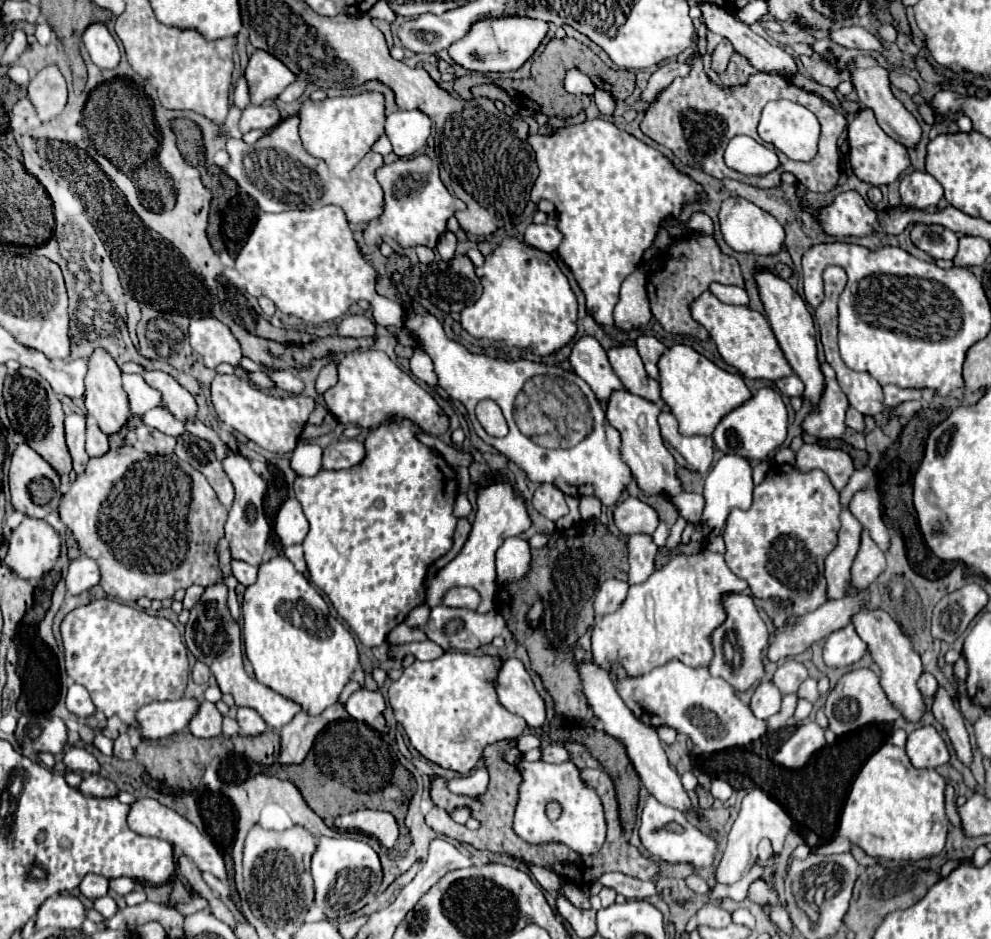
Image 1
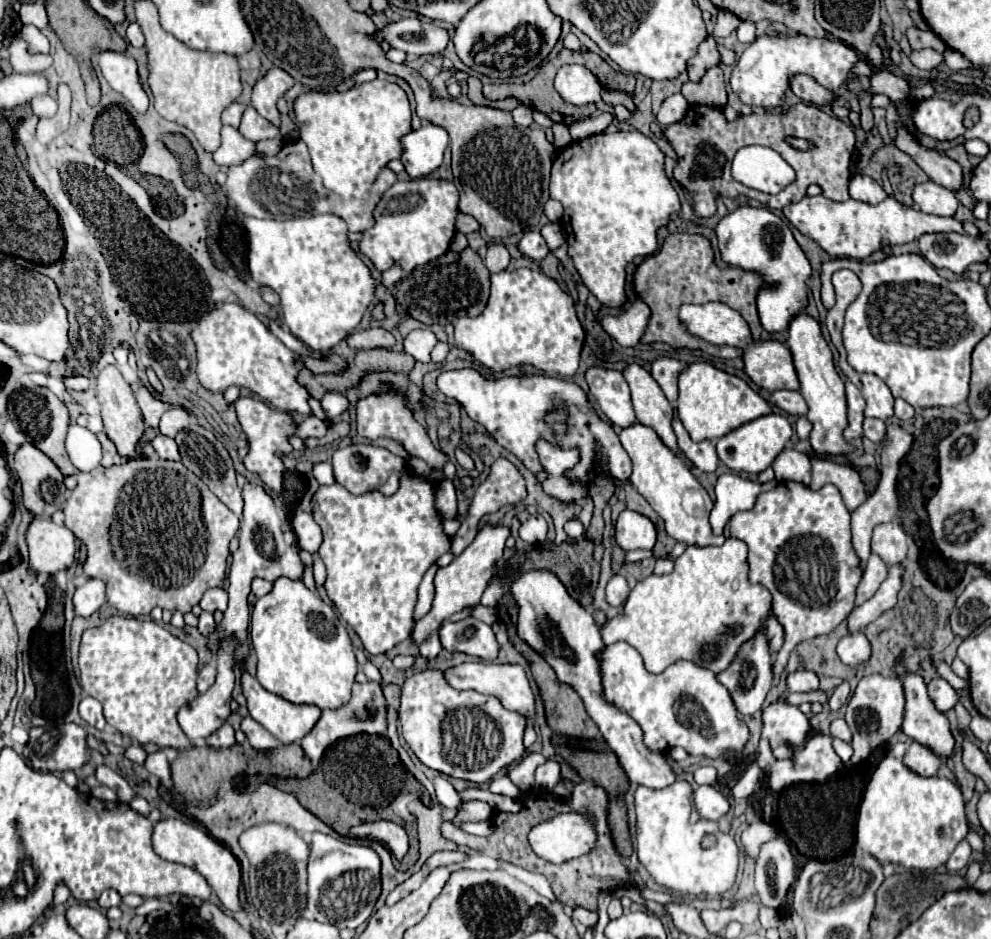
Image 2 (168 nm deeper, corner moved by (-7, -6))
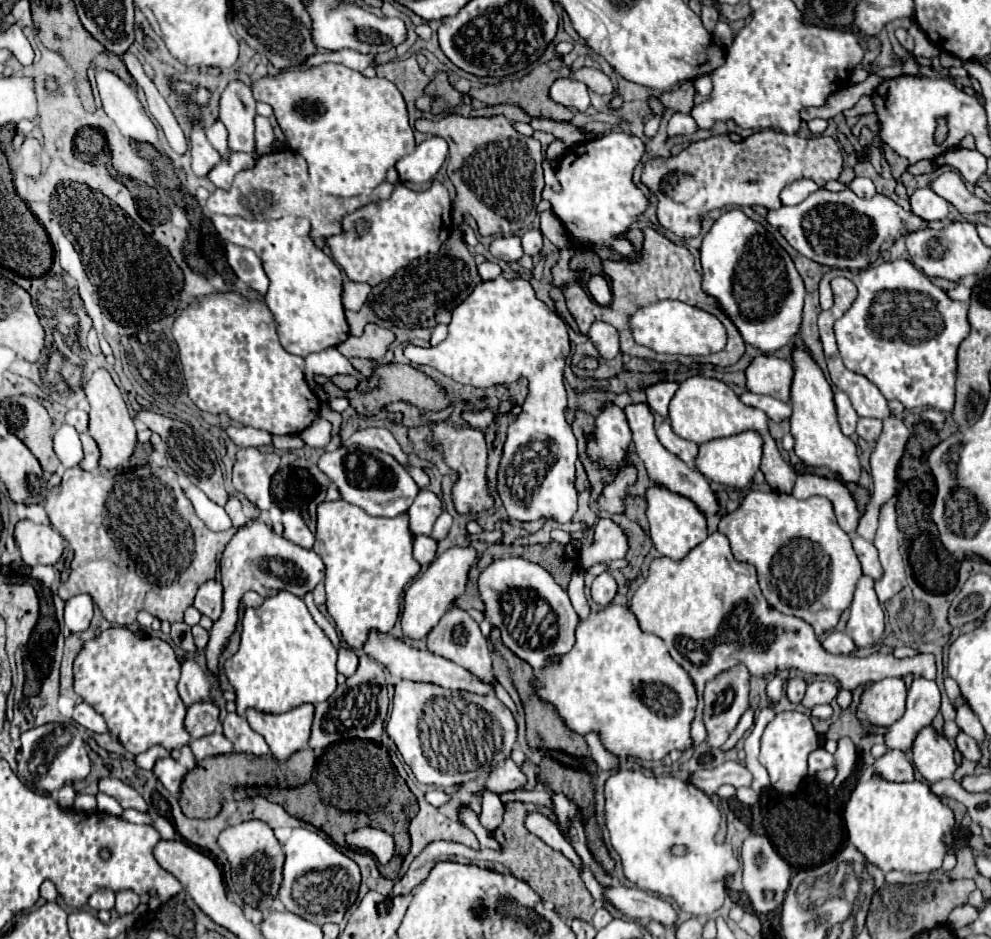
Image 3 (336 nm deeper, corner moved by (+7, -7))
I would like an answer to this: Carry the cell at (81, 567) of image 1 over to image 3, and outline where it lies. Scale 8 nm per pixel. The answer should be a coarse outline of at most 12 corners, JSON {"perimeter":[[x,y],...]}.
{"perimeter":[[78,594],[66,600],[64,622],[82,632],[92,620],[92,598]]}

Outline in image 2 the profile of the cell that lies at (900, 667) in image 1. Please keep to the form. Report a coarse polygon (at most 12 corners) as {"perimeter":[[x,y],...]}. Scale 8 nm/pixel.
{"perimeter":[[904,673],[902,731],[938,757],[954,751],[950,721],[920,675]]}

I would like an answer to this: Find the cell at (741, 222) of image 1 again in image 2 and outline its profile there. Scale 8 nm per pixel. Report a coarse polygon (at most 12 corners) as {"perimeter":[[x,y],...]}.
{"perimeter":[[738,207],[716,239],[724,263],[762,277],[762,327],[808,307],[812,267],[768,209]]}

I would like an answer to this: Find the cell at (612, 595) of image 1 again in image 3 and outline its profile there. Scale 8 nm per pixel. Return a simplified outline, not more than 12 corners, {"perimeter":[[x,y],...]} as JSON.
{"perimeter":[[612,574],[596,576],[590,594],[596,604],[610,606],[616,596]]}

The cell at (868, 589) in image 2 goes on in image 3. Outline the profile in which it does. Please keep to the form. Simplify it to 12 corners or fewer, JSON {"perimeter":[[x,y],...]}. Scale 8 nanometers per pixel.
{"perimeter":[[862,576],[850,604],[846,634],[858,648],[874,646],[884,612]]}

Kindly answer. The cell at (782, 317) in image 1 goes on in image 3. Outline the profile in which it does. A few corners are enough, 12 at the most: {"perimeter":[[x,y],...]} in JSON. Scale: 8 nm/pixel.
{"perimeter":[[792,350],[794,452],[858,482],[856,444],[808,350]]}

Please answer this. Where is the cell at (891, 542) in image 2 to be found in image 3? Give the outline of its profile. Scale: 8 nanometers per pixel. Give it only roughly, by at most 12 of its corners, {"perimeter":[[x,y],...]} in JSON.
{"perimeter":[[852,534],[854,552],[870,578],[882,576],[878,550],[872,542]]}

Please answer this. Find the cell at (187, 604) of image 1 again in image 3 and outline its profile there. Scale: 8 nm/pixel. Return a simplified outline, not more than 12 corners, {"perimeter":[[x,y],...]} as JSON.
{"perimeter":[[220,580],[204,582],[192,604],[216,620],[222,612]]}

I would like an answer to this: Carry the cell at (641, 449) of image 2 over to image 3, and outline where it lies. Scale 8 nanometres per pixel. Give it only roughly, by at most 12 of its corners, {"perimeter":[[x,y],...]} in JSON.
{"perimeter":[[660,484],[644,494],[650,538],[680,560],[708,538],[690,498]]}

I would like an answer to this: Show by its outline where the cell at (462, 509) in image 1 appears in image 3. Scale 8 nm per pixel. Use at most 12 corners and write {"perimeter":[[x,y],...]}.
{"perimeter":[[432,536],[414,538],[414,558],[426,568],[438,542]]}

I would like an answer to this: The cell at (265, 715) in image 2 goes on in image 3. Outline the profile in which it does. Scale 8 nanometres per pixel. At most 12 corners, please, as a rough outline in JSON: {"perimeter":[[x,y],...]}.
{"perimeter":[[314,706],[284,714],[246,710],[254,732],[270,752],[286,760],[306,746]]}

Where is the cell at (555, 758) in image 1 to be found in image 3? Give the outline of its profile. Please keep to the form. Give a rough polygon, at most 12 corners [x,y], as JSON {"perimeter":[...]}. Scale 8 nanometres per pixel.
{"perimeter":[[506,758],[486,786],[496,794],[526,786],[526,774]]}

